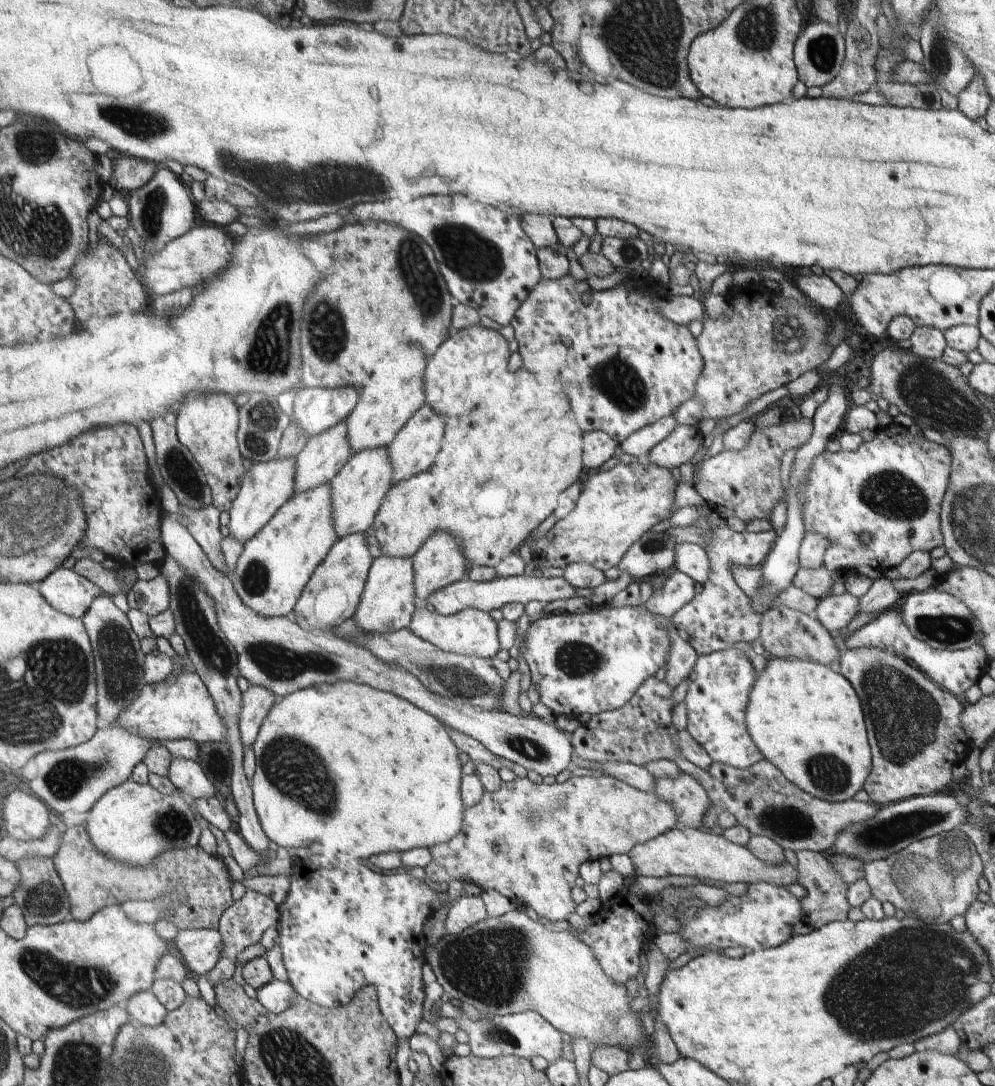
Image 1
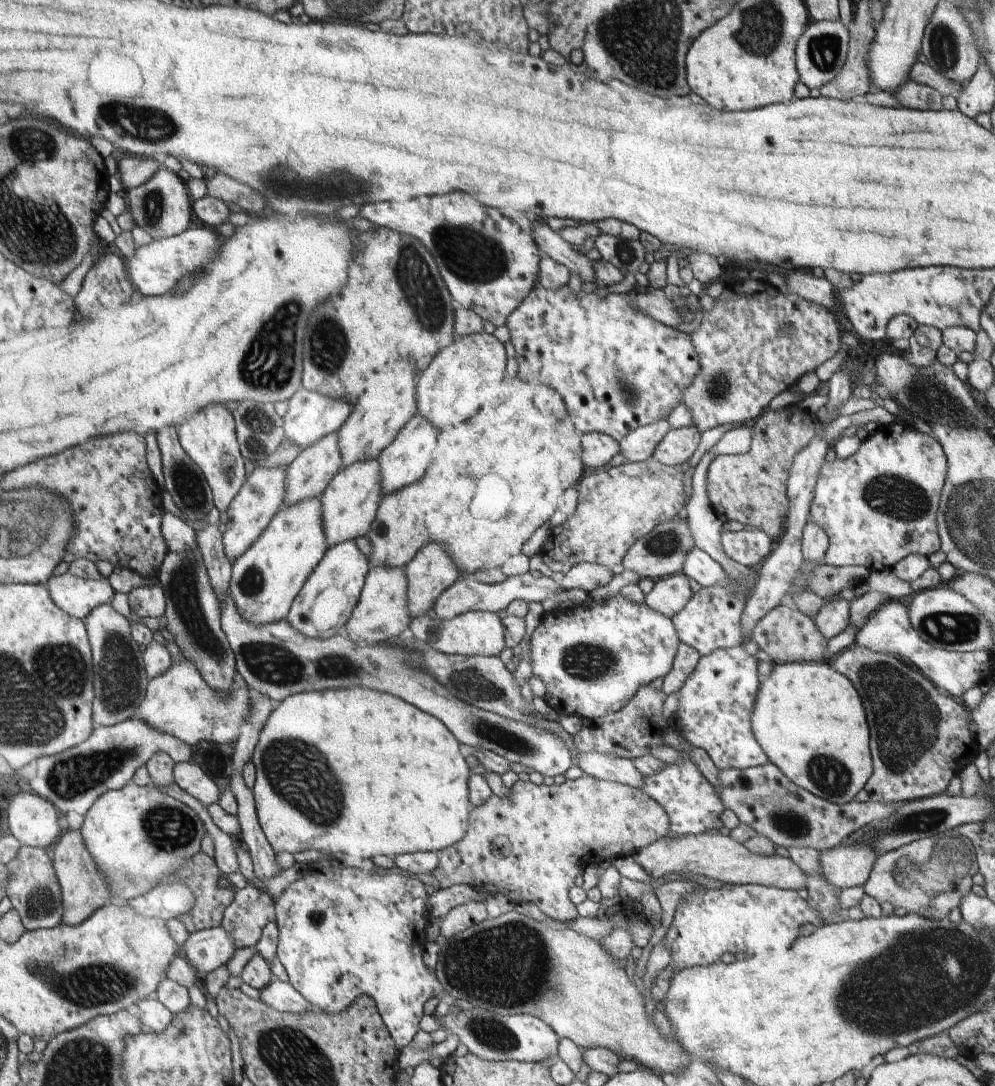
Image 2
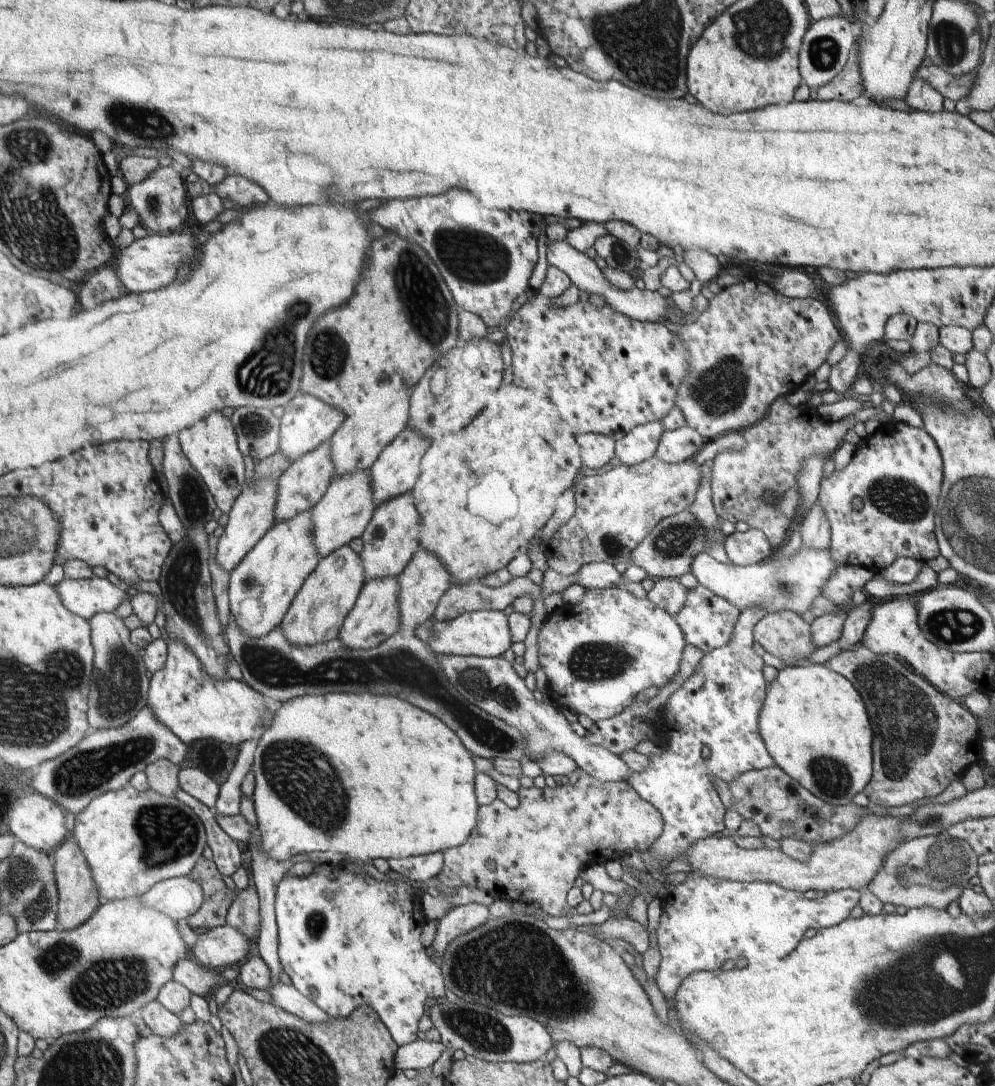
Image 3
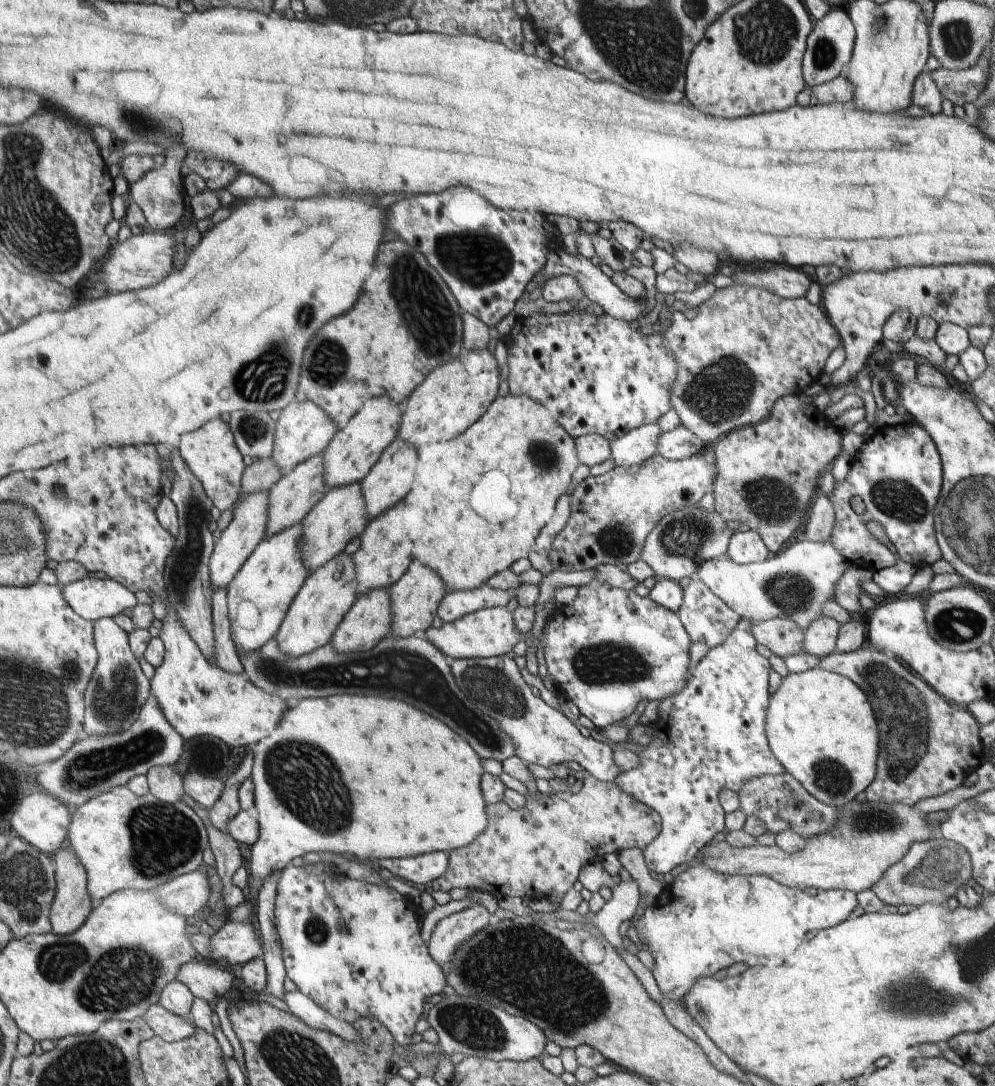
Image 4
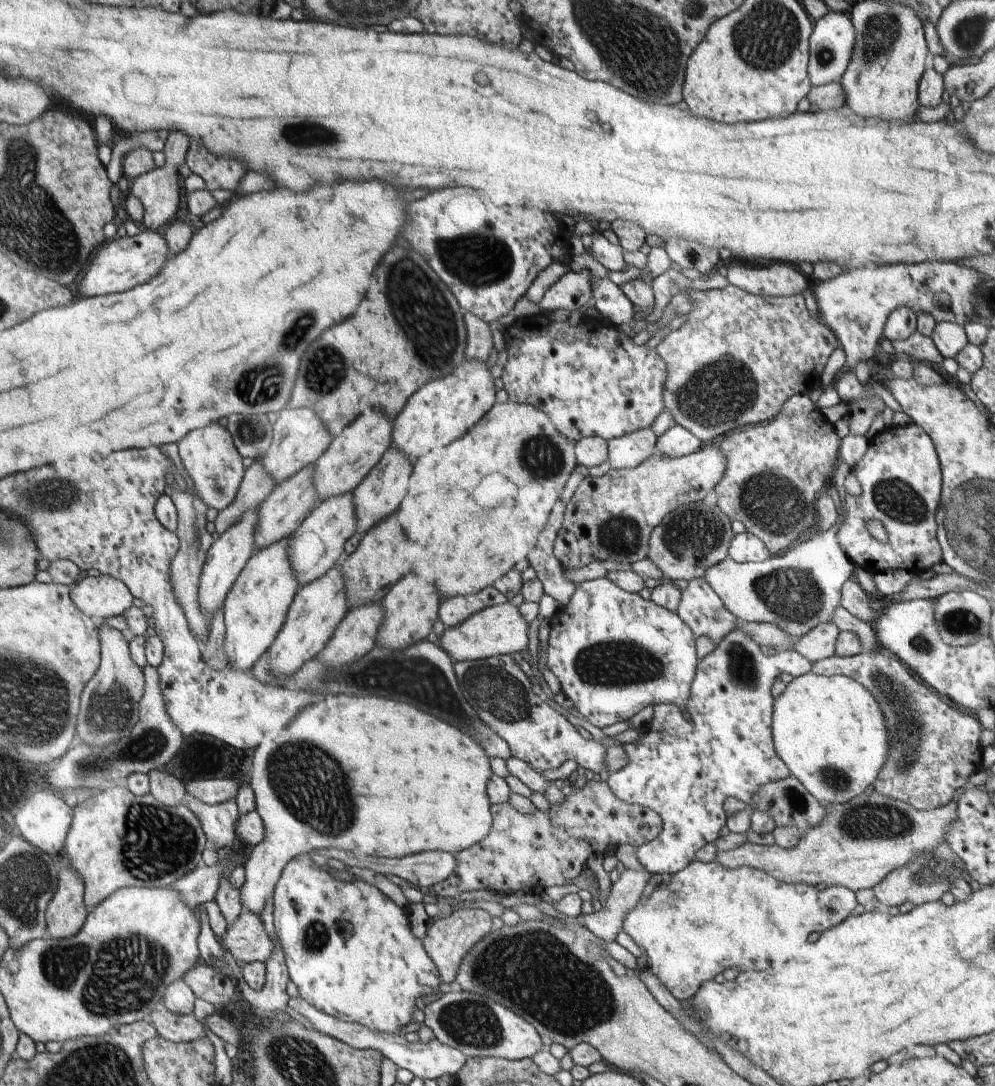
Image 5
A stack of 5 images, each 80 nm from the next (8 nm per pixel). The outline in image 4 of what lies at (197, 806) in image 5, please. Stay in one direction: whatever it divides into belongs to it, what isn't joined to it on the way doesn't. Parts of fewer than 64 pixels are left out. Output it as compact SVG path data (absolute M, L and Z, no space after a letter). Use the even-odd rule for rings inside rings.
M246 748L247 753L242 760L242 764L238 766L238 770L228 777L224 783L226 788L221 798L216 802L214 807L209 810L209 817L213 825L220 829L223 833L227 832L227 824L232 820L240 811L241 806L239 803L239 788L242 783L251 776L253 769L253 754L250 748Z

